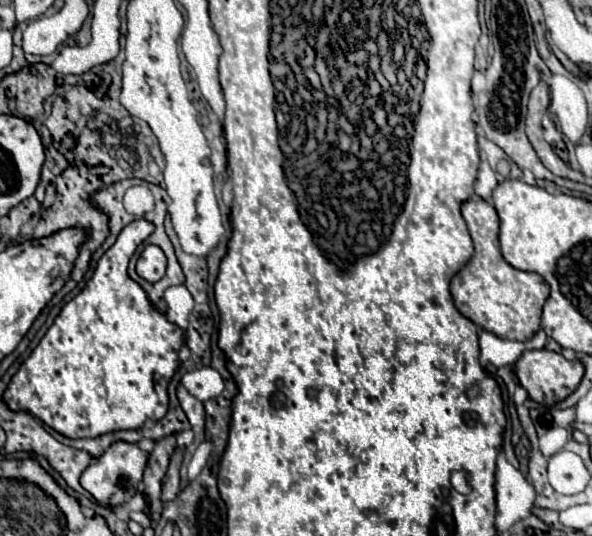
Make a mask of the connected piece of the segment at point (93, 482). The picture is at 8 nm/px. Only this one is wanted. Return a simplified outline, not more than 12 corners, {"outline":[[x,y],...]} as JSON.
{"outline":[[112,444],[80,478],[100,504],[128,504],[148,452]]}

